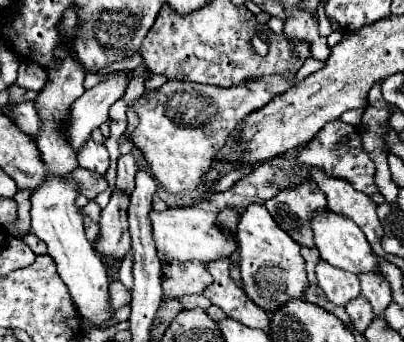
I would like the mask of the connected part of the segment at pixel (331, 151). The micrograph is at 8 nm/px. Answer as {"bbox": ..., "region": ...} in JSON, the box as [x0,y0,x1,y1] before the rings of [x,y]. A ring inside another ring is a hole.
{"bbox":[299,119,377,195],"region":[[[335,119],[335,121],[327,123],[317,133],[317,137],[313,137],[313,141],[309,141],[309,147],[305,147],[299,153],[299,161],[307,163],[307,165],[317,165],[317,167],[321,167],[323,171],[327,171],[333,177],[347,179],[349,183],[353,183],[353,187],[357,187],[357,191],[363,191],[367,195],[373,195],[377,191],[377,185],[373,181],[373,177],[375,177],[375,165],[373,165],[373,161],[369,159],[369,155],[361,147],[359,129],[353,127],[353,125],[343,123],[341,119]],[[347,135],[349,135],[347,145],[339,145]]]}

